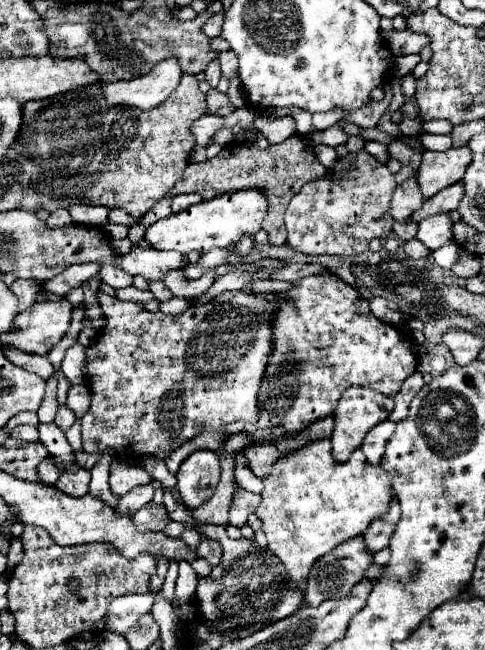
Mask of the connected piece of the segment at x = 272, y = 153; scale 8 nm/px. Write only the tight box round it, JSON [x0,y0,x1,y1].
[128,135,325,245]

